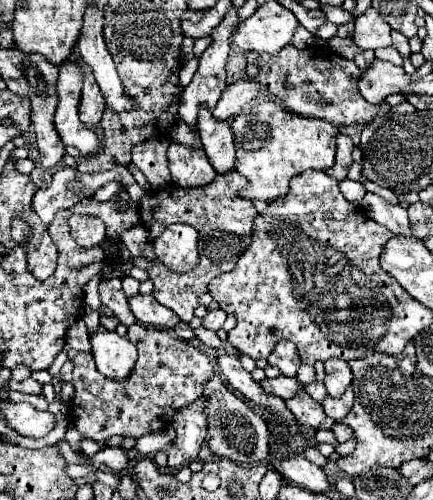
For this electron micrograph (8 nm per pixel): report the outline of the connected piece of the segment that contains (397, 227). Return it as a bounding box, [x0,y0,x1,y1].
[362,193,414,237]

